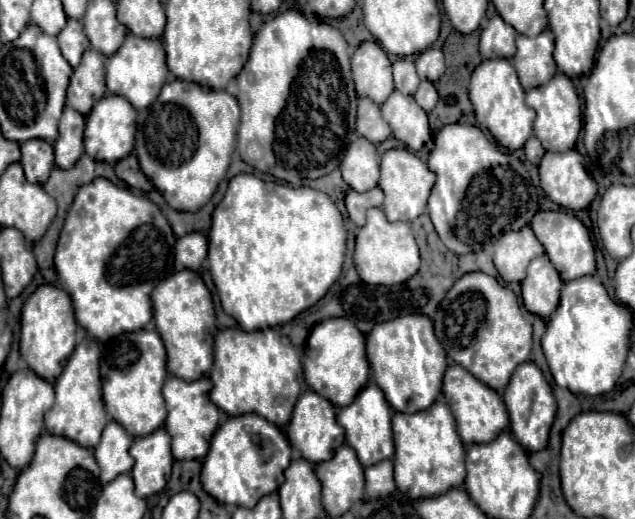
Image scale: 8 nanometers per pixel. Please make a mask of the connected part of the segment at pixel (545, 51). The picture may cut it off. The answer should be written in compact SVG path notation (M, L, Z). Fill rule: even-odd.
M550 29L542 31L538 37L526 37L517 34L516 53L512 65L516 65L522 87L534 89L548 83L556 73L554 53L554 35Z

